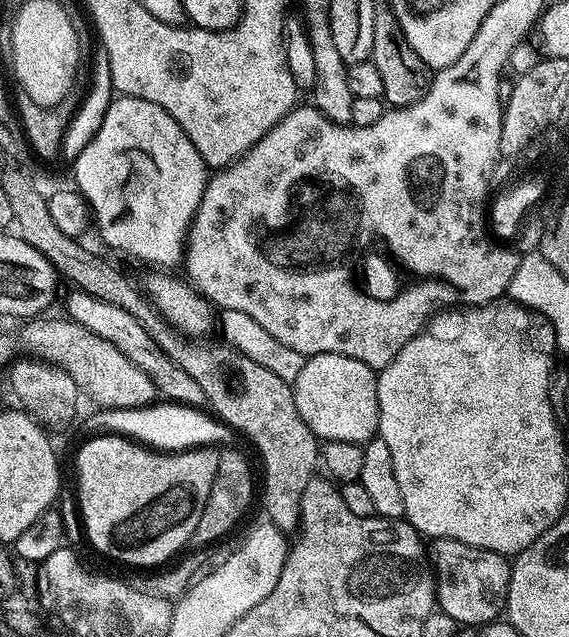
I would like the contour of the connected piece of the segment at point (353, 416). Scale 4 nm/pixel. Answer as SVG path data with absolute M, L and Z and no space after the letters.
M316 354L303 364L306 365L299 370L298 377L292 380L296 410L300 410L300 418L304 418L319 441L335 440L365 445L367 440L375 439L378 436L378 377L375 369L344 354Z

